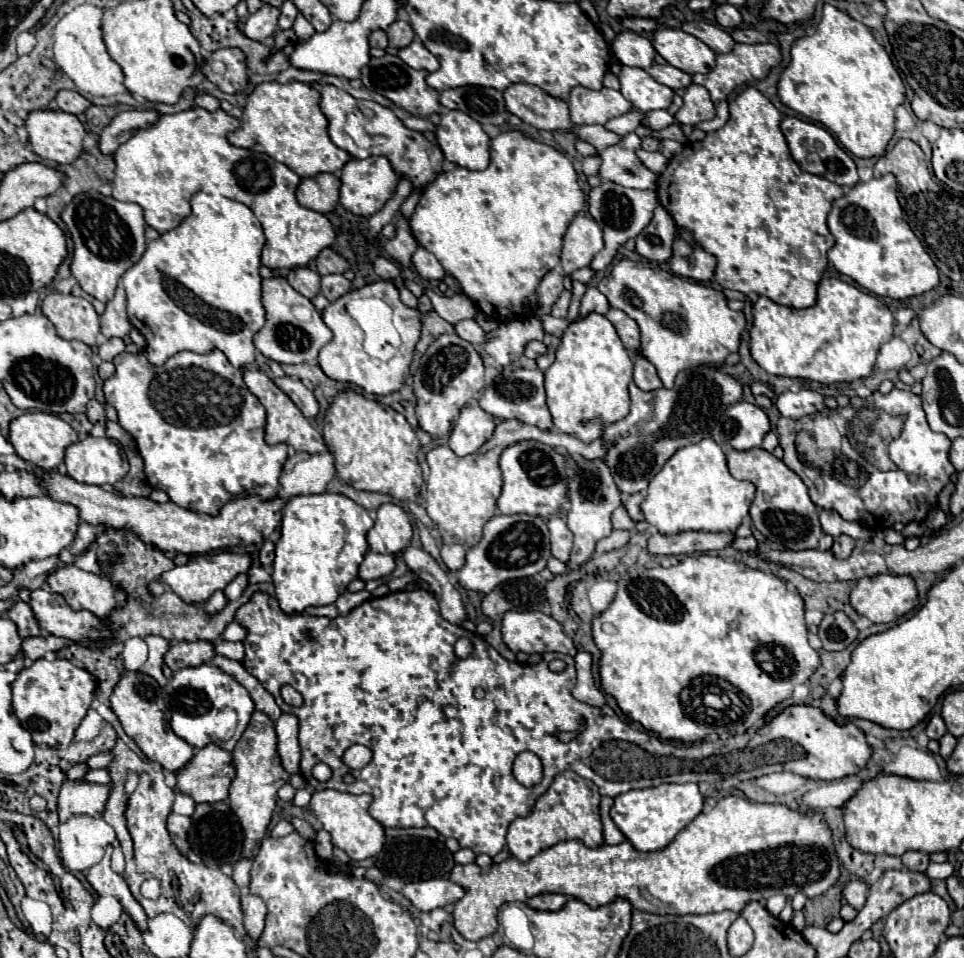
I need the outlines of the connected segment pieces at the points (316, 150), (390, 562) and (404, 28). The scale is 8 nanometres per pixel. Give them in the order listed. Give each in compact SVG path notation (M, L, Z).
M258 84L248 96L240 122L242 126L228 134L230 144L268 154L276 162L282 162L294 170L300 178L312 178L322 172L338 172L350 160L350 154L334 146L328 138L328 120L320 110L320 92L310 84Z
M366 552L364 562L360 564L358 578L368 582L376 578L388 578L394 572L394 556L390 554L376 554L376 552Z
M404 20L392 22L392 24L388 26L386 34L388 34L388 40L390 40L390 46L392 46L392 48L404 48L404 46L408 46L408 44L414 40L414 30L412 30L412 26L410 26L408 22L404 22Z

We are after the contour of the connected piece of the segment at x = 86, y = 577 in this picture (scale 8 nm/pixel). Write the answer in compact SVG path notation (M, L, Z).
M64 566L50 572L46 582L52 592L64 596L70 608L88 610L98 618L108 616L112 608L126 600L126 592L114 588L102 574L84 572L76 566Z

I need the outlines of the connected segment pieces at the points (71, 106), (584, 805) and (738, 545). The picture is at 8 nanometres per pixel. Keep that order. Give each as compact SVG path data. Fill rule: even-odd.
M60 90L56 96L56 102L58 102L60 110L74 114L74 116L82 114L90 106L90 102L84 96L80 96L78 92L72 92L72 90Z
M572 770L558 774L548 792L536 800L532 814L526 818L516 818L510 824L506 840L510 854L522 862L528 862L538 852L564 840L580 840L588 848L598 848L604 842L604 836L600 822L600 792L596 784Z
M748 536L748 538L734 538L730 546L736 548L736 550L756 550L756 548L758 548L758 542L756 542L754 536Z

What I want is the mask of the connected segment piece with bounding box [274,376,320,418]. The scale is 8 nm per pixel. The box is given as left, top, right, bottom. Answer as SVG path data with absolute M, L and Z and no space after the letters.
M284 376L284 378L274 378L274 382L276 382L276 386L280 390L284 390L290 396L290 400L302 410L302 414L306 418L316 418L318 416L320 404L318 404L314 392L308 390L300 380L294 380L290 376Z

